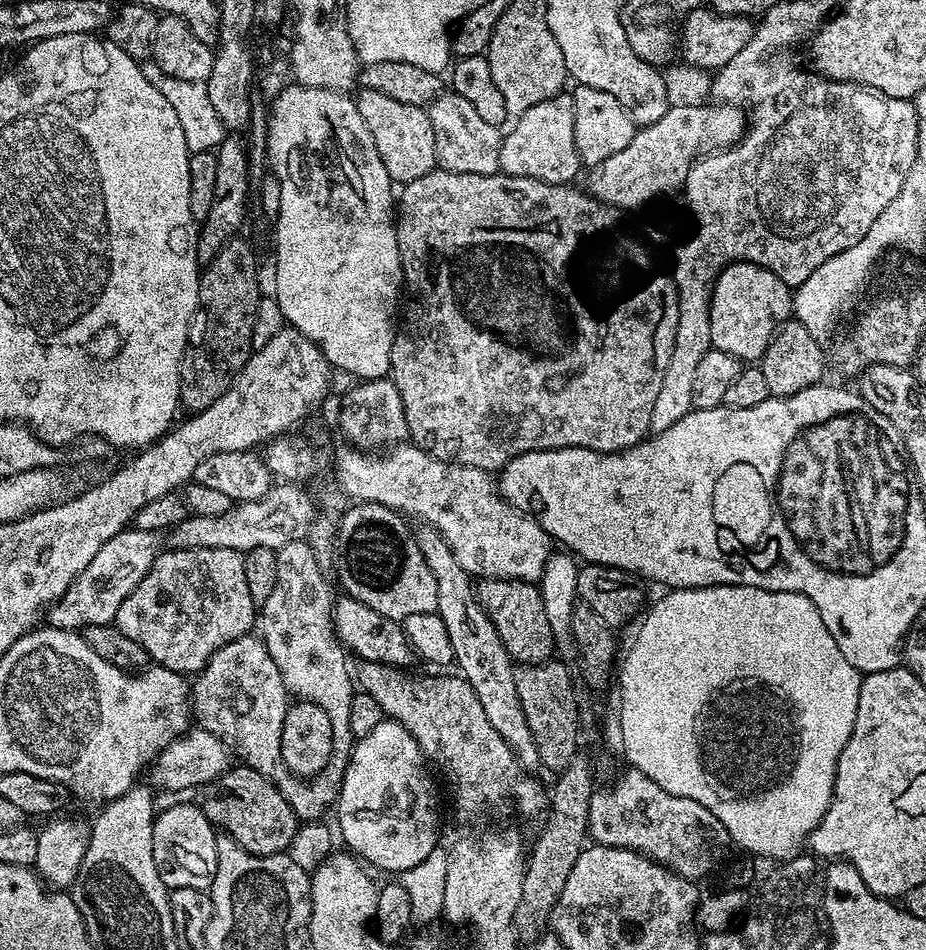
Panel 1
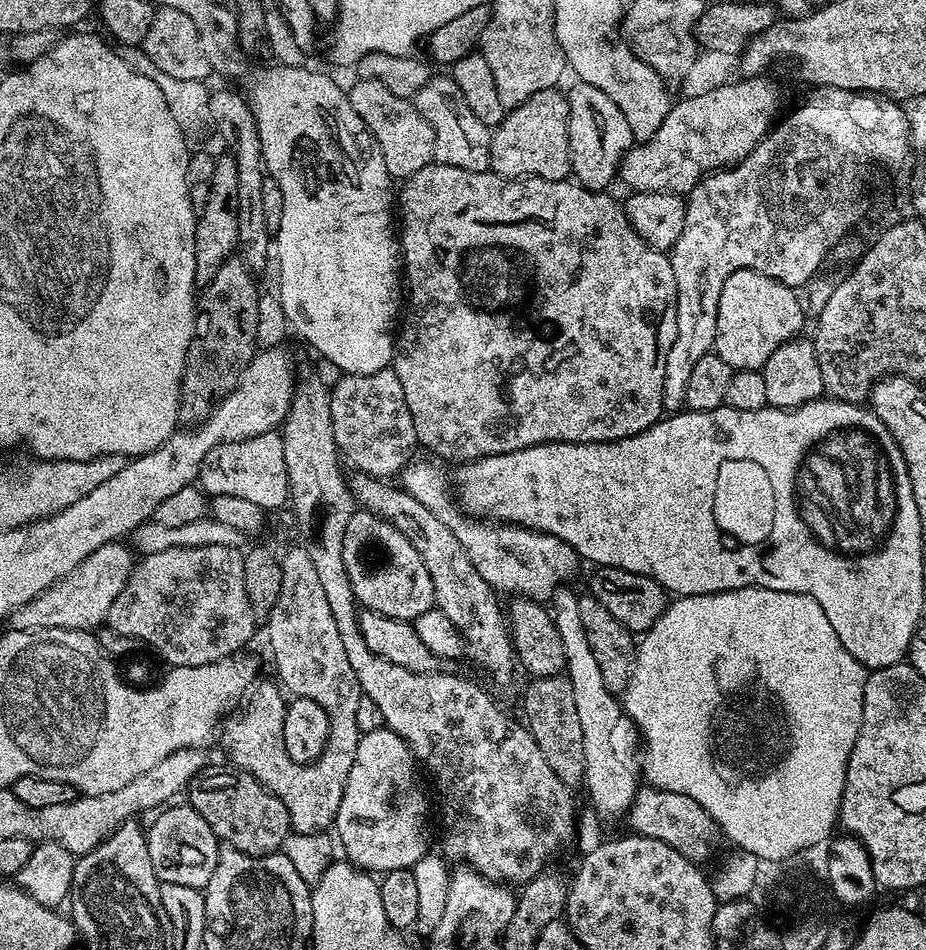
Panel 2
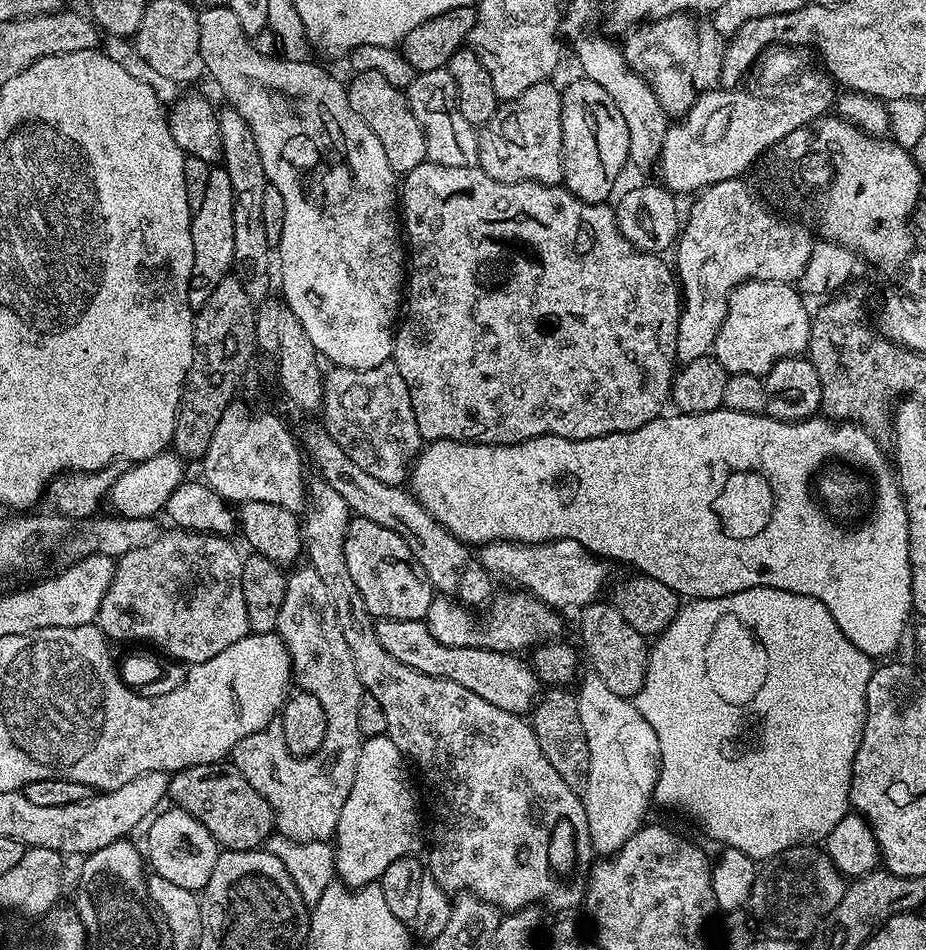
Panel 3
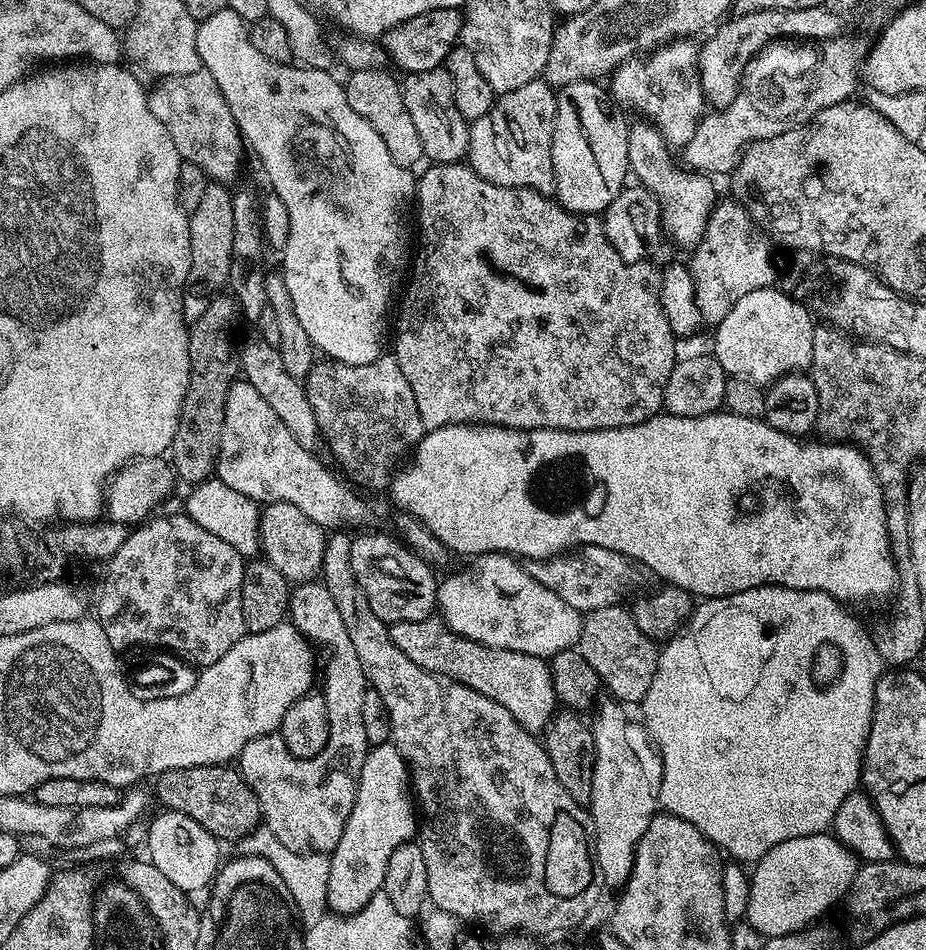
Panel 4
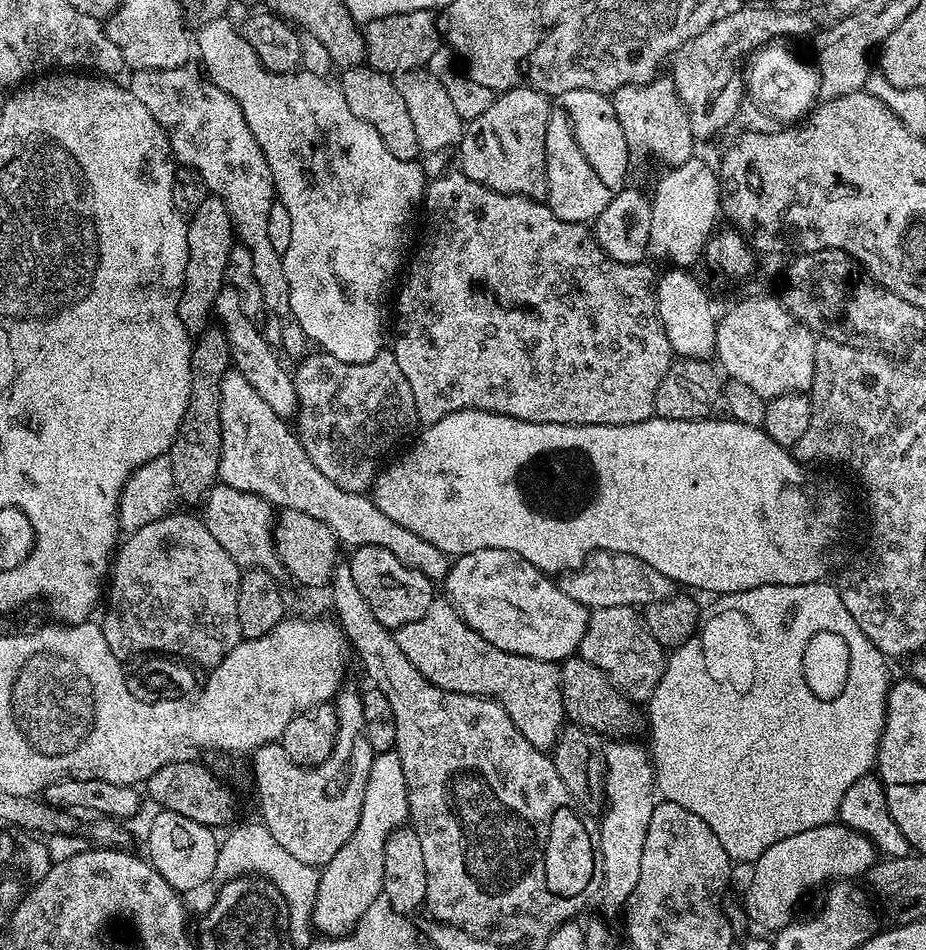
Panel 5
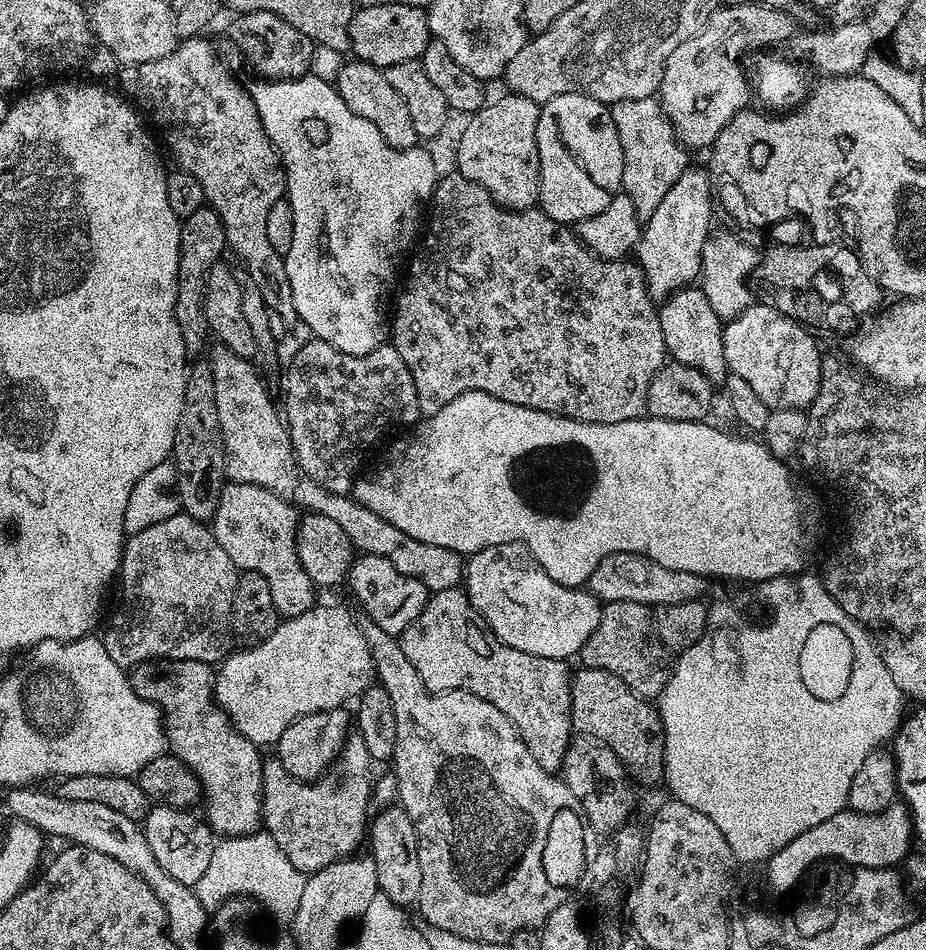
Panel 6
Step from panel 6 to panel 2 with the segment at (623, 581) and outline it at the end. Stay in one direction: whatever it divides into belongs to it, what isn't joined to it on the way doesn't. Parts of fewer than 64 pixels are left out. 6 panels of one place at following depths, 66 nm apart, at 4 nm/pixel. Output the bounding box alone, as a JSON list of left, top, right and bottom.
[398,463,582,601]

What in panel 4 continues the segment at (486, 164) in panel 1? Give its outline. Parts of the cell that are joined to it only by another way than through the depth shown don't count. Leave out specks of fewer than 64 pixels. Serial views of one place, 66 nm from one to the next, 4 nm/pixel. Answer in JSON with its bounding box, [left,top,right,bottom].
[402,66,469,164]

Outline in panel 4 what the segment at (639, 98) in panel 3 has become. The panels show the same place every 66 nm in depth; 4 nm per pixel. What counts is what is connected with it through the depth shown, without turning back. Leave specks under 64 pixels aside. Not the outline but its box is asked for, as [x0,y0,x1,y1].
[628,123,718,250]

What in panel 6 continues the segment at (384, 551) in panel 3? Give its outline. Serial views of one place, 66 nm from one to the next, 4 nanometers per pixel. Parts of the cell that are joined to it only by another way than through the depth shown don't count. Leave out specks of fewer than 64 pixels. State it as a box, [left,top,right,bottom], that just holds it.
[346,554,430,637]

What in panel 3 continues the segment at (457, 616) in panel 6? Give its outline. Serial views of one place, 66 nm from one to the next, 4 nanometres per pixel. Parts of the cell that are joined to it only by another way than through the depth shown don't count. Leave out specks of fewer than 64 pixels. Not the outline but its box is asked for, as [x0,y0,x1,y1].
[376,620,542,716]

